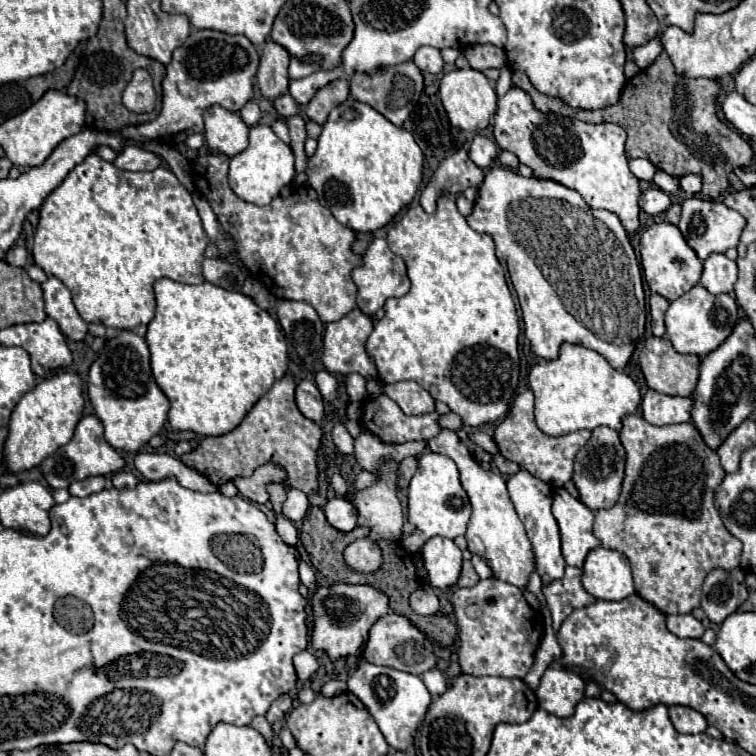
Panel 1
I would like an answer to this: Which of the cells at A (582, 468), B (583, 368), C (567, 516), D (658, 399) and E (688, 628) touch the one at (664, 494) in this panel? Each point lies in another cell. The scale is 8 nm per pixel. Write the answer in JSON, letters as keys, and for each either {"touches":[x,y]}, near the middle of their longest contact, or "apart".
{"A":{"touches":[623,477]},"B":{"touches":[625,417]},"C":{"touches":[592,532]},"D":{"touches":[663,425]},"E":{"touches":[679,613]}}

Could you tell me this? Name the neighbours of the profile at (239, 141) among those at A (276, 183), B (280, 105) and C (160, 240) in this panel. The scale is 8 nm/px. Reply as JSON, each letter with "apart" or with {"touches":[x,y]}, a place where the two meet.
{"A":{"touches":[245,147]},"B":"apart","C":"apart"}

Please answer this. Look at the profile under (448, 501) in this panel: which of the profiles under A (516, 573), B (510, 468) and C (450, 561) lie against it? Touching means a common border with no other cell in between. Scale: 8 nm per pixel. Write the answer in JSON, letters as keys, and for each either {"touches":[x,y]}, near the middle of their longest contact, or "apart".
{"A":{"touches":[459,482]},"B":"apart","C":{"touches":[440,536]}}

